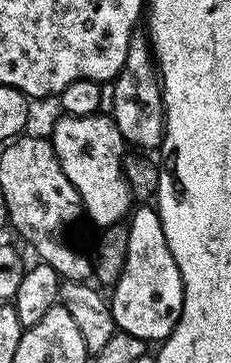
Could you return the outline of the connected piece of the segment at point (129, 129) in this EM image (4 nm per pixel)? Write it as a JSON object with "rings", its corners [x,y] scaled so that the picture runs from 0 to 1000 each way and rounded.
{"rings":[[[580,99],[550,129],[550,163],[532,185],[511,196],[502,212],[481,226],[489,237],[489,295],[481,320],[502,339],[506,355],[524,366],[545,402],[576,405],[597,399],[597,413],[675,413],[693,402],[701,383],[714,380],[714,287],[697,270],[697,215],[684,182],[671,176],[658,132],[623,99]]]}

